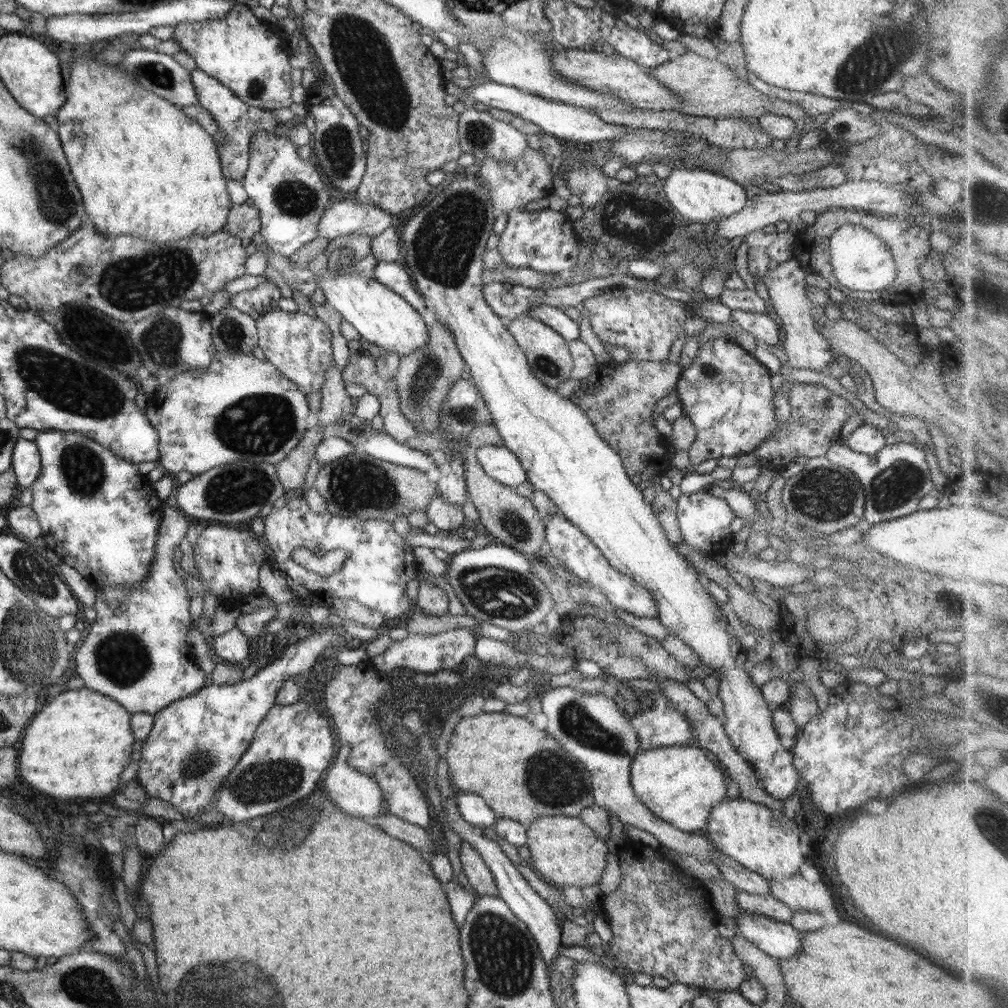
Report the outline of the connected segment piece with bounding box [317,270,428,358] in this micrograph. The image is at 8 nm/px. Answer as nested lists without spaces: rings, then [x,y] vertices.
[[[327,270],[318,281],[318,288],[328,301],[356,330],[362,338],[380,347],[385,355],[396,354],[400,358],[424,349],[428,343],[428,327],[424,315],[419,313],[407,300],[389,290],[380,282],[360,276],[358,273],[331,275]]]

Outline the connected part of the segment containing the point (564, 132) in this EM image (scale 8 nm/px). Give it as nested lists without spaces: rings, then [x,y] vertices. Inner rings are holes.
[[[490,80],[484,82],[476,82],[471,87],[463,89],[458,87],[456,83],[448,81],[443,86],[445,94],[456,96],[460,102],[471,105],[474,102],[482,102],[489,106],[491,110],[507,110],[508,112],[517,114],[528,120],[528,122],[537,124],[541,128],[541,134],[550,135],[561,139],[567,143],[582,144],[586,146],[591,142],[602,142],[602,140],[612,140],[621,138],[627,130],[622,125],[613,125],[604,122],[595,112],[582,107],[564,104],[562,102],[548,102],[546,98],[542,98],[536,94],[522,91],[516,87],[501,85]]]

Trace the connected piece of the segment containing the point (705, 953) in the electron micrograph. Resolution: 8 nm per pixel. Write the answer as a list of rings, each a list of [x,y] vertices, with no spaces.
[[[628,840],[615,853],[619,857],[621,881],[614,892],[603,897],[601,914],[613,932],[609,948],[624,967],[633,973],[659,975],[671,983],[714,991],[737,991],[744,981],[753,978],[752,969],[736,956],[731,940],[716,929],[719,916],[710,904],[706,883],[686,874],[664,852],[640,841]]]

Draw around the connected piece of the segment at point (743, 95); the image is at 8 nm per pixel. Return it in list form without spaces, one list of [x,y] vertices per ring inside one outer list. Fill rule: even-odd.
[[[690,50],[678,59],[668,61],[651,69],[650,74],[662,85],[667,86],[681,100],[679,112],[704,118],[750,118],[764,114],[777,114],[791,118],[796,124],[795,134],[804,126],[807,114],[796,104],[758,92],[746,80],[737,79],[727,64],[719,59],[710,60]]]

